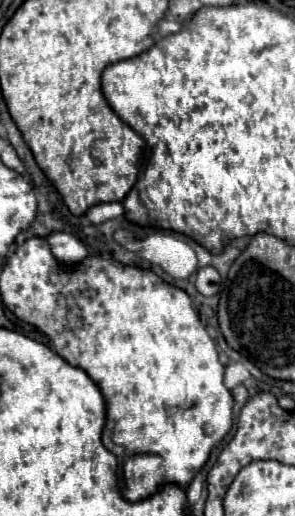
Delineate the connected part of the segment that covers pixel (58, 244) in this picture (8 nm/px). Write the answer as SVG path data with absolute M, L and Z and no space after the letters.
M54 232L48 236L54 256L64 264L78 264L88 256L88 250L80 238L66 232Z

